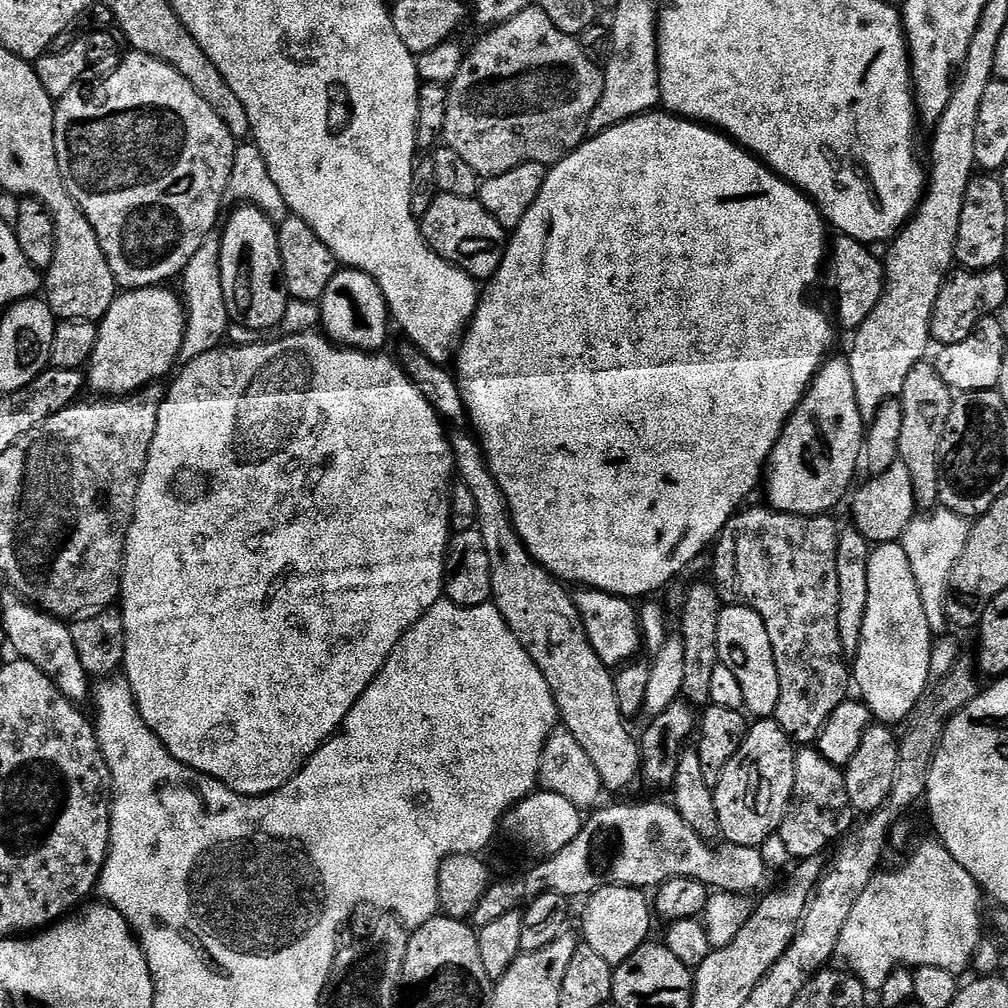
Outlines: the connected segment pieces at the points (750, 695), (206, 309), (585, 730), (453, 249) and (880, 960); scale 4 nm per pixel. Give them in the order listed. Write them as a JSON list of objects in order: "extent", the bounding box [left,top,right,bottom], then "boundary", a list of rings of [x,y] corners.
[{"extent":[718,604,782,718],"boundary":[[[729,604],[721,607],[718,618],[718,658],[738,678],[742,689],[743,711],[752,718],[775,717],[778,706],[778,694],[782,686],[778,686],[778,666],[774,662],[774,646],[770,646],[770,634],[766,634],[766,622],[754,610],[745,604]]]},{"extent":[176,234,230,366],"boundary":[[[213,234],[207,236],[194,250],[194,258],[184,268],[182,281],[184,280],[184,292],[182,291],[182,303],[186,313],[184,322],[184,336],[181,338],[180,352],[176,355],[176,364],[183,366],[194,362],[194,358],[202,358],[202,354],[213,352],[225,343],[230,327],[228,314],[228,302],[223,295],[200,296],[200,284],[216,284],[220,275],[220,237]]]},{"extent":[450,430,641,793],"boundary":[[[456,430],[451,433],[450,443],[452,446],[452,458],[454,472],[459,483],[470,490],[474,497],[474,506],[478,506],[476,515],[476,527],[482,534],[482,542],[486,546],[486,554],[490,557],[490,586],[492,587],[491,603],[496,605],[497,610],[506,618],[506,626],[522,642],[526,654],[542,670],[542,678],[546,678],[546,686],[550,686],[550,694],[554,694],[554,702],[558,713],[559,723],[574,739],[582,745],[582,750],[594,762],[594,770],[602,778],[605,789],[610,793],[620,792],[623,788],[631,786],[641,775],[640,771],[640,745],[635,735],[628,733],[624,725],[625,713],[620,711],[618,694],[616,693],[615,675],[604,665],[602,658],[594,654],[590,642],[586,638],[586,630],[582,626],[582,620],[576,610],[573,595],[556,577],[550,575],[547,570],[528,552],[528,547],[520,540],[520,535],[512,526],[512,516],[508,513],[508,503],[501,494],[496,479],[488,471],[488,462],[484,459],[484,450],[480,447],[479,439],[475,435]]]},{"extent":[419,192,510,282],"boundary":[[[440,192],[430,202],[430,210],[419,217],[420,233],[430,247],[445,262],[461,268],[467,276],[477,282],[487,282],[498,270],[504,257],[504,249],[510,239],[503,228],[476,198],[458,198],[454,194]]]},{"extent":[836,838,982,994],"boundary":[[[935,838],[922,841],[901,868],[896,868],[893,872],[884,871],[877,871],[875,878],[858,898],[849,920],[842,926],[836,947],[837,955],[844,956],[847,969],[853,976],[859,977],[865,991],[878,994],[886,983],[886,978],[890,978],[893,970],[901,965],[911,966],[913,969],[938,966],[938,970],[950,970],[957,974],[963,974],[967,968],[971,969],[976,958],[976,949],[982,943],[982,889],[976,879],[966,870],[962,870],[962,866],[954,862],[952,855]]]}]

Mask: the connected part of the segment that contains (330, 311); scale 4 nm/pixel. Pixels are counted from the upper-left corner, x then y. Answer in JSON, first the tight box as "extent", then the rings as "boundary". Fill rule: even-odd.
{"extent":[318,267,390,352],"boundary":[[[341,267],[326,294],[318,301],[323,335],[342,348],[354,348],[357,352],[380,352],[388,340],[390,313],[388,303],[374,278],[356,268]]]}

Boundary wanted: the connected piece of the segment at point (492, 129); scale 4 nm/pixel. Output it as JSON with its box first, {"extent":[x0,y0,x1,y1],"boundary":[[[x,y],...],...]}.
{"extent":[443,6,604,178],"boundary":[[[533,6],[514,14],[514,18],[487,29],[483,35],[484,37],[473,48],[469,47],[465,51],[464,61],[454,82],[447,85],[448,101],[446,102],[446,130],[443,143],[449,148],[458,150],[459,156],[469,164],[470,170],[474,170],[481,178],[506,174],[506,170],[514,170],[514,166],[526,162],[538,162],[551,166],[560,160],[565,160],[575,148],[584,143],[589,135],[588,119],[590,114],[594,114],[594,106],[598,106],[598,98],[602,98],[604,74],[601,65],[590,62],[590,58],[586,58],[586,50],[582,50],[579,39],[570,34],[562,34],[562,30],[558,30],[558,26],[554,26],[554,22],[546,18],[546,14],[539,6]]]}

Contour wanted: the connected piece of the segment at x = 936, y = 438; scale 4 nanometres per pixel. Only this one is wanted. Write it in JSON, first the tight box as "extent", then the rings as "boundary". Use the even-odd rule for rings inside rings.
{"extent":[898,362,953,510],"boundary":[[[921,362],[906,374],[906,382],[898,397],[902,406],[902,432],[898,438],[899,459],[910,466],[916,502],[921,509],[932,510],[938,504],[938,450],[944,437],[944,427],[950,418],[953,389],[938,374],[935,363]]]}

